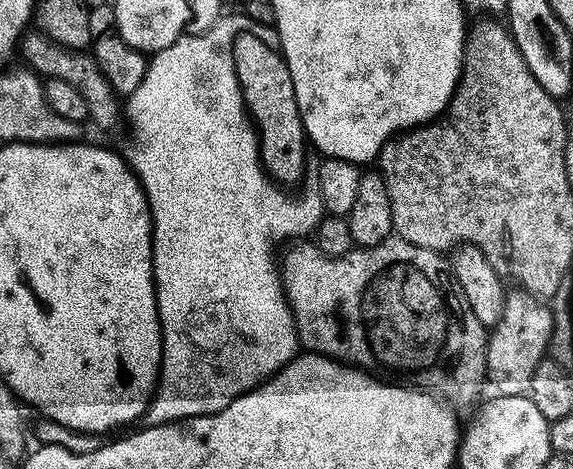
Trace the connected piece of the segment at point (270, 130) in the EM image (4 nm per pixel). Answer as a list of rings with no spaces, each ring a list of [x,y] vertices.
[[[241,33],[233,42],[233,72],[241,85],[245,109],[259,135],[261,165],[278,184],[300,183],[305,171],[305,126],[301,123],[299,104],[295,100],[295,84],[285,58],[256,36]]]

